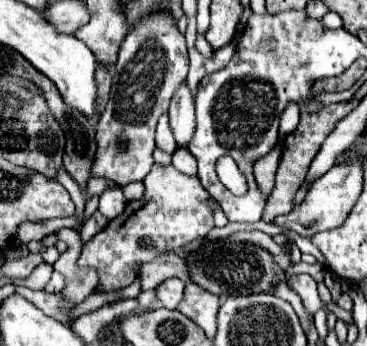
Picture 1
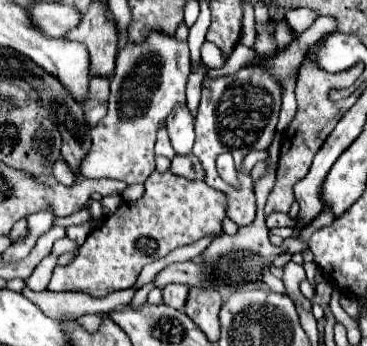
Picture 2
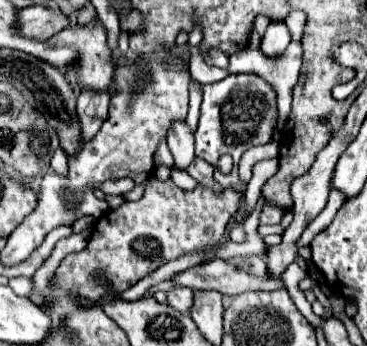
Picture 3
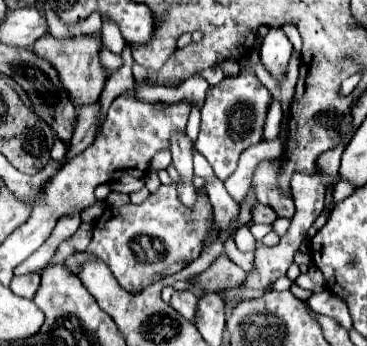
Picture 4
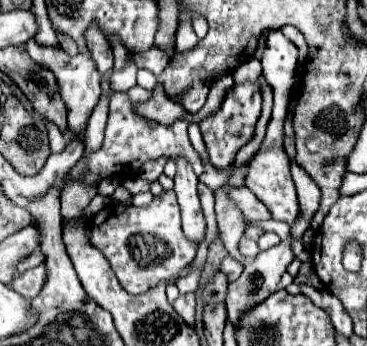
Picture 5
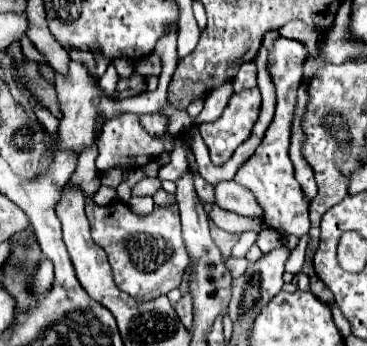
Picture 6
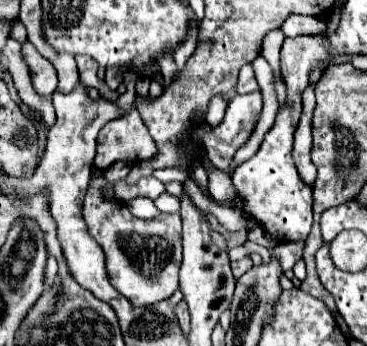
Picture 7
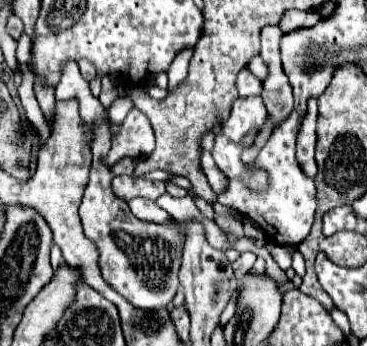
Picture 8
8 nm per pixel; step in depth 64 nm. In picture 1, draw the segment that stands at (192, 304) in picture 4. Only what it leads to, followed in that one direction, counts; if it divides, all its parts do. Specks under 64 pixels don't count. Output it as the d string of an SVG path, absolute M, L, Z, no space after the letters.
M168 278L160 286L156 286L156 296L162 302L164 308L176 308L176 304L182 300L184 294L184 280L180 278Z

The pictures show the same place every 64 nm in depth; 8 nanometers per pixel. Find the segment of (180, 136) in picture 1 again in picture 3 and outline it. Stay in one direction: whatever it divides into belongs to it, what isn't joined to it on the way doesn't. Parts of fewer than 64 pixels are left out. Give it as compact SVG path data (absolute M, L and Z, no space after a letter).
M176 120L176 124L172 124L172 128L168 130L166 138L176 166L180 166L182 170L188 168L188 164L194 160L194 134L188 128L186 120Z

